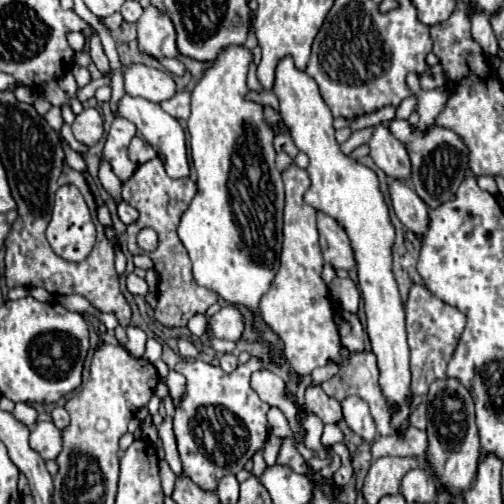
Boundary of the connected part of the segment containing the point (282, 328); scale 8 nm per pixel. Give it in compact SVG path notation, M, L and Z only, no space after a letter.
M294 164L282 174L282 178L284 178L284 186L286 186L286 208L284 208L284 244L282 244L282 254L280 254L280 270L278 270L276 278L272 280L270 290L260 300L260 314L262 314L264 322L284 340L284 344L286 344L284 356L286 356L288 364L294 368L294 372L298 376L306 376L314 368L324 366L328 362L328 358L332 362L346 362L346 360L340 358L342 344L340 344L336 324L332 320L334 306L332 306L332 298L330 298L326 284L322 282L324 258L322 258L320 246L318 246L316 210L304 202L304 192L310 188L310 178L308 178L306 170L302 170Z

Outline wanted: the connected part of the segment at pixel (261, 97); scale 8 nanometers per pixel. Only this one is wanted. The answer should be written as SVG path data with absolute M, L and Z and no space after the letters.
M250 90L250 94L248 94L246 98L250 98L250 100L256 100L256 102L260 102L262 106L272 106L274 110L278 110L278 100L276 100L276 96L274 96L272 92L256 94L256 92L252 92L252 90Z

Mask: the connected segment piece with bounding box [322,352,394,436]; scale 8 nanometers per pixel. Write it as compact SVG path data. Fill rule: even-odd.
M352 352L348 364L336 374L336 378L322 382L322 390L336 400L344 400L352 394L360 396L370 406L378 434L394 434L394 428L390 426L390 410L386 408L386 400L378 386L376 356L372 352Z

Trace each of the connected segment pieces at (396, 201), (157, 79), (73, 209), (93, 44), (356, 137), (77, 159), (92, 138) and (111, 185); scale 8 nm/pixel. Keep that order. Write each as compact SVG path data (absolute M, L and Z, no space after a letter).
M392 180L388 186L390 202L398 220L422 236L428 226L428 206L416 196L416 192L404 180Z
M130 64L124 68L124 88L130 96L144 98L154 104L176 96L176 82L166 72L144 64Z
M64 185L56 192L52 220L48 224L46 238L52 246L52 250L64 260L80 262L90 254L90 250L94 246L94 240L96 240L96 230L94 230L94 222L92 222L87 204L75 186Z
M92 32L90 38L88 38L88 50L90 50L92 62L98 66L98 70L100 70L102 74L108 74L108 72L110 72L110 64L108 64L108 58L106 58L106 54L104 54L102 42L100 42L100 38L98 38L96 32Z
M366 128L366 130L358 130L358 132L354 132L354 134L352 134L352 136L340 146L342 152L344 152L346 156L350 156L354 148L358 148L358 146L362 146L362 144L366 144L366 142L370 140L370 134L372 134L372 128Z
M64 144L64 152L66 152L66 162L74 168L74 170L78 170L78 172L84 172L86 170L86 164L84 164L84 160L82 160L82 156L78 154L78 152L74 152L70 146L66 146Z
M84 108L84 112L76 116L72 132L74 132L74 136L76 136L78 142L82 142L86 146L94 146L102 138L102 134L104 134L102 118L100 118L98 110Z
M106 160L100 162L98 178L100 178L102 186L106 188L106 192L108 192L116 202L120 202L120 200L122 200L122 196L120 196L120 186L122 186L122 182L120 182L120 178L112 172L112 166L110 166Z

